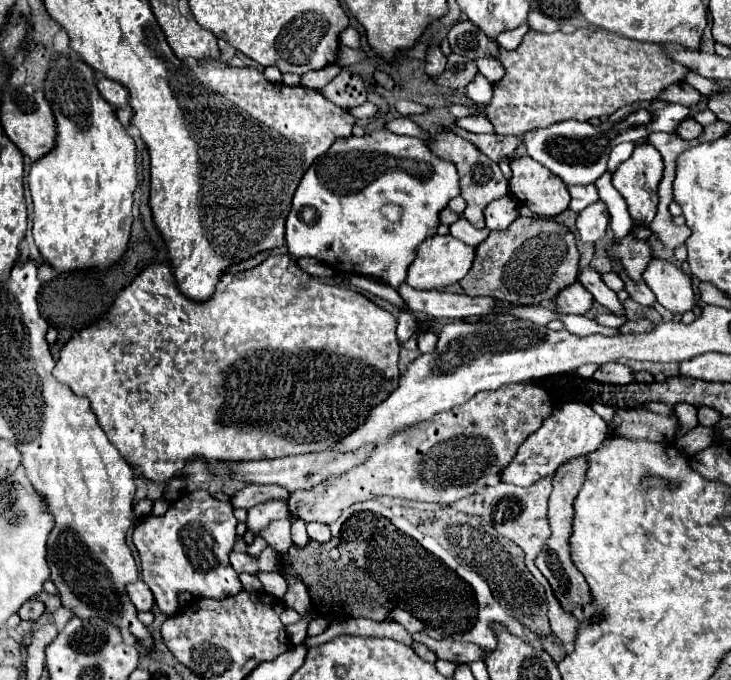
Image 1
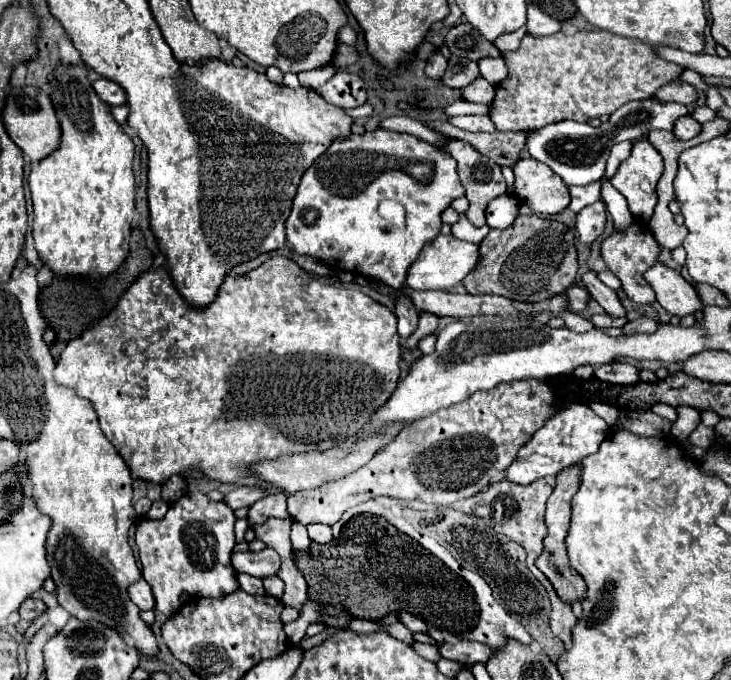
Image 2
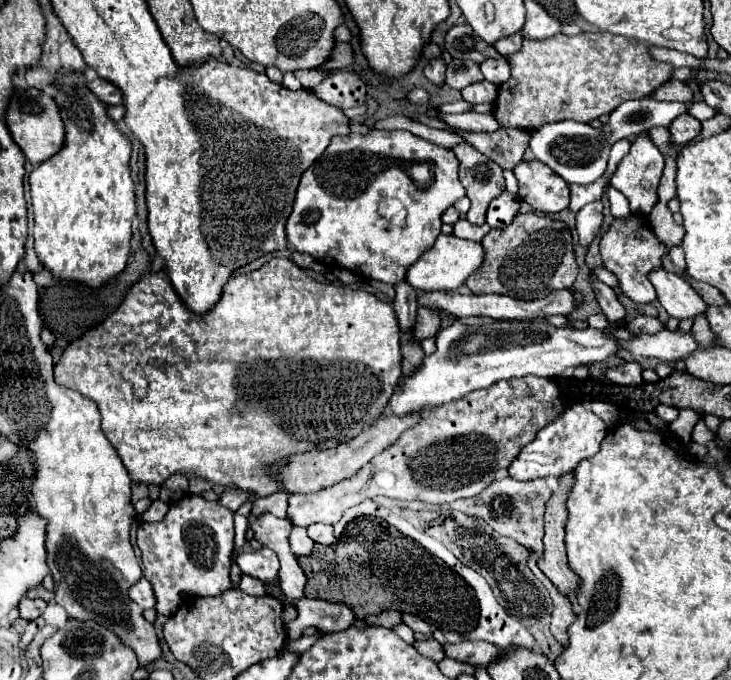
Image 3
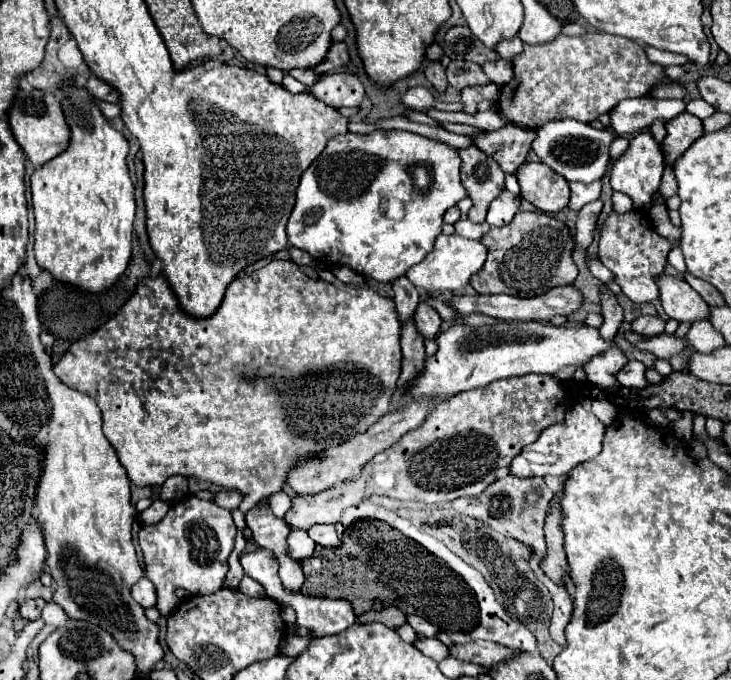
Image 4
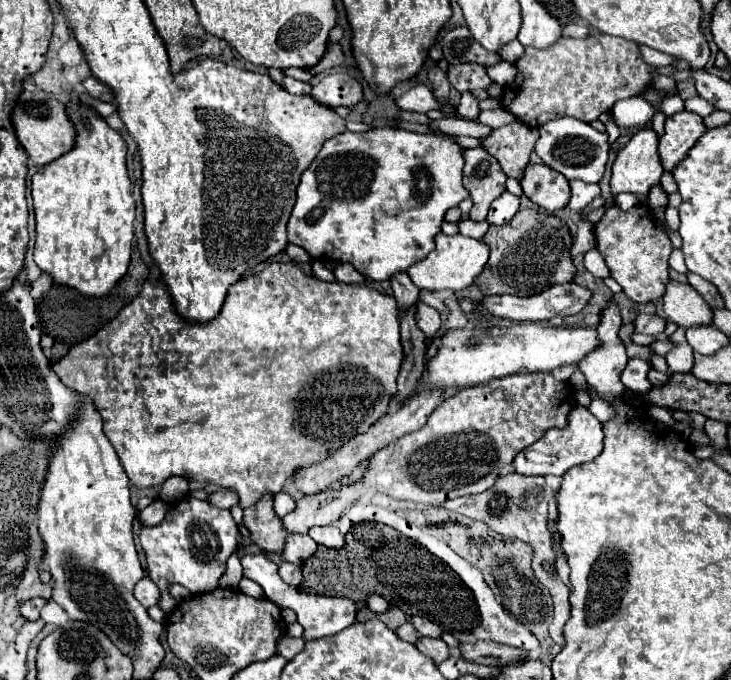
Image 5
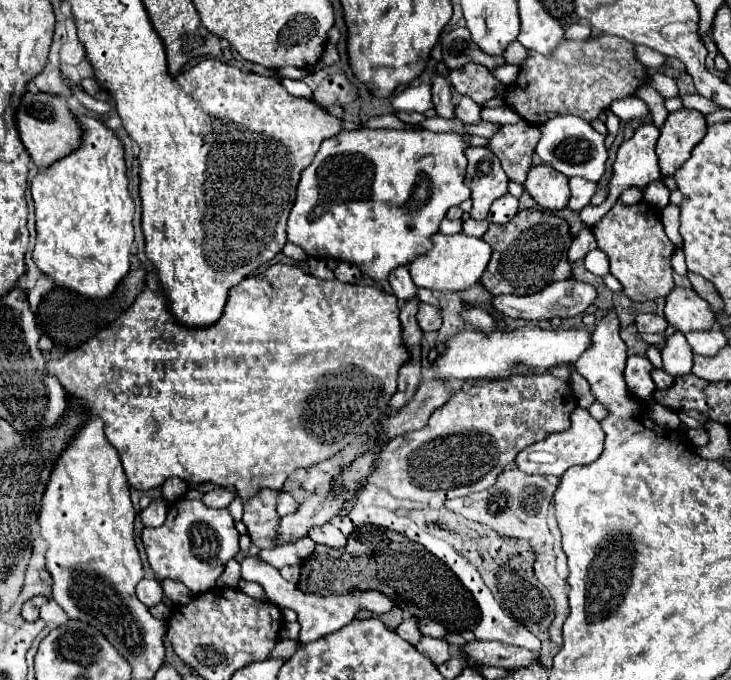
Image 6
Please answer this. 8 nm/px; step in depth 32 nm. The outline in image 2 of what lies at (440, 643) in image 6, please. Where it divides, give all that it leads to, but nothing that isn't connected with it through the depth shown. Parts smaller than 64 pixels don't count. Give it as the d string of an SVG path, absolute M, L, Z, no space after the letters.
M414 642L412 648L416 650L416 654L420 654L422 658L426 658L426 660L430 660L430 662L438 662L438 660L440 660L438 650L432 648L432 646L426 646L426 644L420 644L420 642Z

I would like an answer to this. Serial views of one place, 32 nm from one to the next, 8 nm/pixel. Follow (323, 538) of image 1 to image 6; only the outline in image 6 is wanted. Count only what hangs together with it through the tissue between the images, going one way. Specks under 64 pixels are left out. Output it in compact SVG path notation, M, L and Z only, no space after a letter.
M324 524L324 526L314 526L310 528L308 536L316 542L316 544L324 544L330 548L342 548L346 544L346 536L334 526L334 524Z

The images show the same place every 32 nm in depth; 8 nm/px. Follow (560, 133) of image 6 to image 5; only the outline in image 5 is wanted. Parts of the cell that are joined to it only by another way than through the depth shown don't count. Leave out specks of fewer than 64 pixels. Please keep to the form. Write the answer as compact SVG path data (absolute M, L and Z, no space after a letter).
M570 116L556 118L546 122L538 128L540 138L536 140L534 152L542 158L544 164L548 164L552 170L566 176L566 180L582 180L582 182L600 182L604 176L604 168L608 162L608 134L594 130L590 124L582 120L574 120Z

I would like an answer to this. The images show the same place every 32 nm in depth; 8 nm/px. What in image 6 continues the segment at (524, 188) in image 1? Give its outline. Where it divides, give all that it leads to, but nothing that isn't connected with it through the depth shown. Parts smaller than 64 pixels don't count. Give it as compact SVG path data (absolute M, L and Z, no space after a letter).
M546 164L530 168L524 190L548 212L558 212L566 208L570 198L568 178Z

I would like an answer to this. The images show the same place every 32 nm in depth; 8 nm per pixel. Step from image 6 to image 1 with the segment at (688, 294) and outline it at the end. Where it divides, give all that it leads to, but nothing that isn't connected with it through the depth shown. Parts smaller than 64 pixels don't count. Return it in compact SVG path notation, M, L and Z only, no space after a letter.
M652 258L650 266L644 270L644 282L654 292L656 300L670 312L684 314L696 304L692 276L670 260Z

